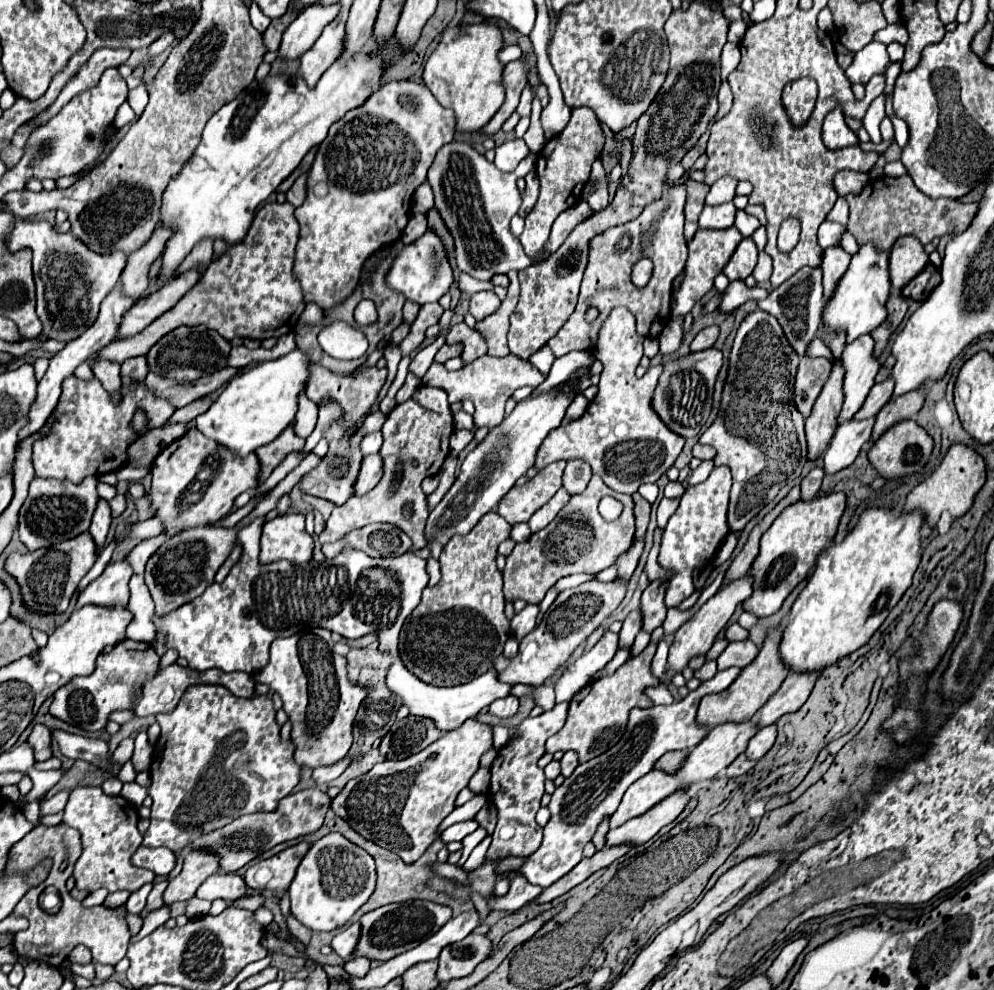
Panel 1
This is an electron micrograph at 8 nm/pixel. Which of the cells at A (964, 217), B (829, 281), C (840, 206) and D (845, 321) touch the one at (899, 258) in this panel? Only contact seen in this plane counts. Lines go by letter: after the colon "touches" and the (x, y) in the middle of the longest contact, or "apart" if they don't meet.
A: touches (905, 235)
B: apart
C: apart
D: touches (888, 271)

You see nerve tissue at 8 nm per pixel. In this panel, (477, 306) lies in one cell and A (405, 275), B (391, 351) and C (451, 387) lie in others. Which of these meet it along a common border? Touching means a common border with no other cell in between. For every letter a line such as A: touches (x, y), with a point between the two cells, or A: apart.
A: apart
B: apart
C: apart

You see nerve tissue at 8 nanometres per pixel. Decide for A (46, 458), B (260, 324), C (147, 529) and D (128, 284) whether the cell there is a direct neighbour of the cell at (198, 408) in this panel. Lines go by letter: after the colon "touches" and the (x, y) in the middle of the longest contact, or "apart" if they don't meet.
A: touches (171, 415)
B: apart
C: apart
D: apart

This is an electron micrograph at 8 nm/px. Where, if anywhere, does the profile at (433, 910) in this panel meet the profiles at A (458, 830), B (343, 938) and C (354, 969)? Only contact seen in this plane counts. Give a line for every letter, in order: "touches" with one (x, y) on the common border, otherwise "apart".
A: apart
B: touches (356, 942)
C: touches (360, 956)

